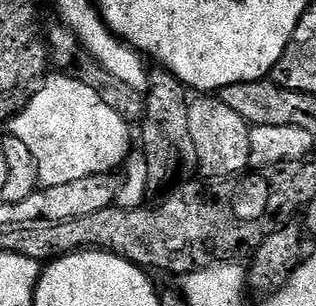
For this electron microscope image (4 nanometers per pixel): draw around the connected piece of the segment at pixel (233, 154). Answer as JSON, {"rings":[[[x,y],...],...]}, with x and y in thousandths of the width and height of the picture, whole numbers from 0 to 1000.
{"rings":[[[620,314],[592,337],[595,431],[592,461],[608,461],[620,529],[658,588],[706,588],[756,572],[788,552],[785,441],[791,415],[747,366],[728,366],[671,314]]]}

